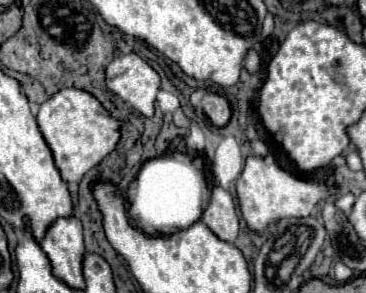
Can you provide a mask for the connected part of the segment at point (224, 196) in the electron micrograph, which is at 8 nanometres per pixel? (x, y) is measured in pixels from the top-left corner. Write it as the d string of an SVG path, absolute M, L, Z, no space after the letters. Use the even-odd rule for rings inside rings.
M215 186L211 190L211 198L209 198L209 204L207 204L201 220L221 240L235 242L235 238L239 234L239 218L237 218L237 212L235 212L233 198L227 190L223 190L219 186Z

